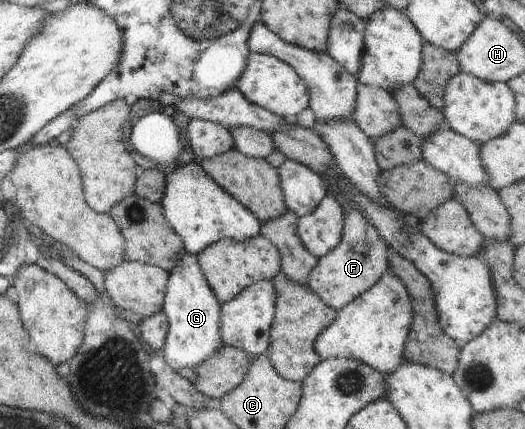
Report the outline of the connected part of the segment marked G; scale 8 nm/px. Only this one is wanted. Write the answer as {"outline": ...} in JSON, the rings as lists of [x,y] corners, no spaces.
{"outline":[[[183,251],[177,265],[169,271],[162,310],[167,316],[168,333],[161,355],[173,371],[195,370],[221,345],[221,304],[207,283],[198,256]]]}

